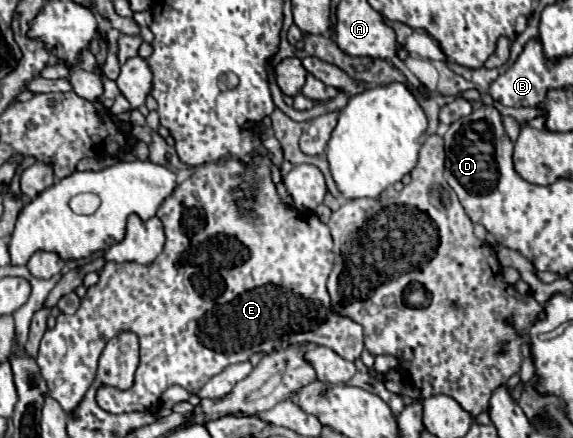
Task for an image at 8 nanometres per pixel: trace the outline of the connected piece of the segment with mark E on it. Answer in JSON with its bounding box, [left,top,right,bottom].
[36,149,364,413]

